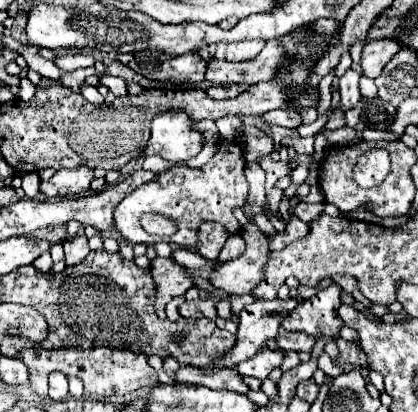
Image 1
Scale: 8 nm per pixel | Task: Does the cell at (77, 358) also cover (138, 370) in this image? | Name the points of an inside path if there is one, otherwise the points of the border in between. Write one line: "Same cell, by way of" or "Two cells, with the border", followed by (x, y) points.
Same cell, by way of (108, 366)

